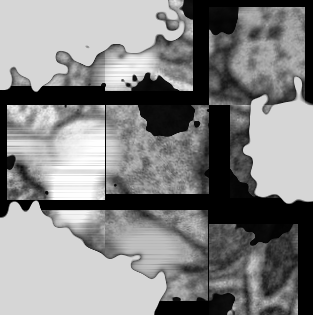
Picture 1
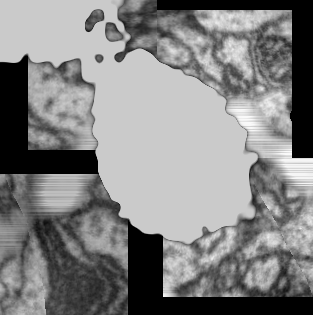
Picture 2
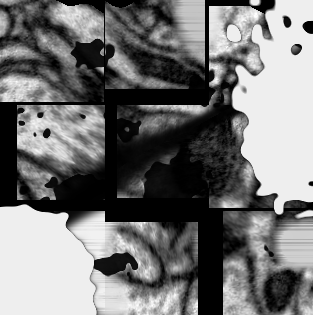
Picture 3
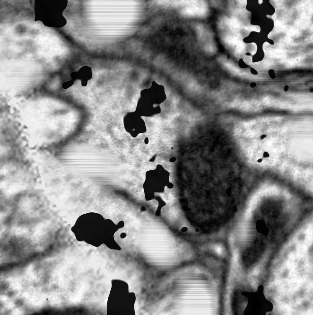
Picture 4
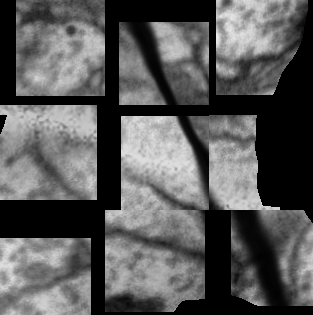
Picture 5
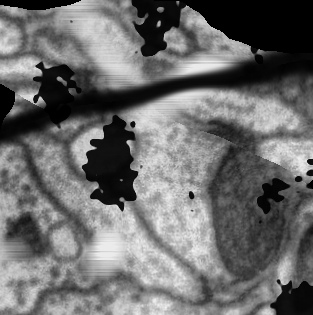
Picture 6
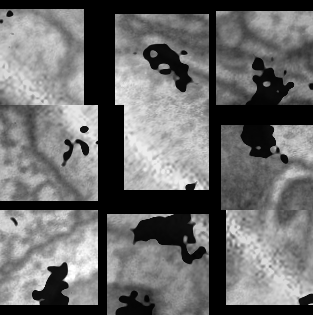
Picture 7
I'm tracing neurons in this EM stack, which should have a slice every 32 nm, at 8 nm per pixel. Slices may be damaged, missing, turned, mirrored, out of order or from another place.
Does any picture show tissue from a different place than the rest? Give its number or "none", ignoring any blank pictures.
2

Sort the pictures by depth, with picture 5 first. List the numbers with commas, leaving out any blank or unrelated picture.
5, 4, 7, 1, 3, 6

